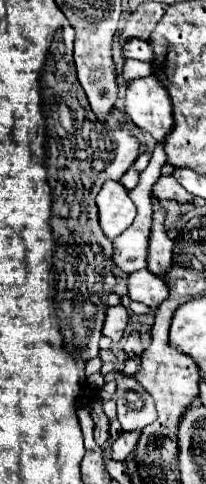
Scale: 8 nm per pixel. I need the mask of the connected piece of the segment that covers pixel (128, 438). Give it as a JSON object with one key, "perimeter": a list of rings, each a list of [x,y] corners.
{"perimeter":[[[134,430],[134,432],[122,432],[114,440],[114,444],[112,444],[112,460],[124,462],[124,458],[128,458],[134,452],[134,448],[138,444],[138,436],[140,436],[138,430]]]}

